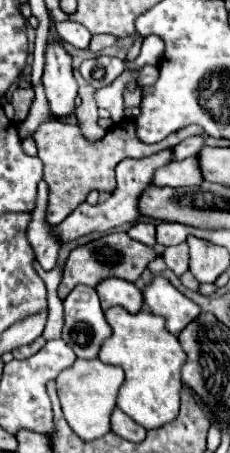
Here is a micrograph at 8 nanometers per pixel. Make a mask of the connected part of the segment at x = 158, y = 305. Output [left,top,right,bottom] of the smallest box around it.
[142,274,200,334]

